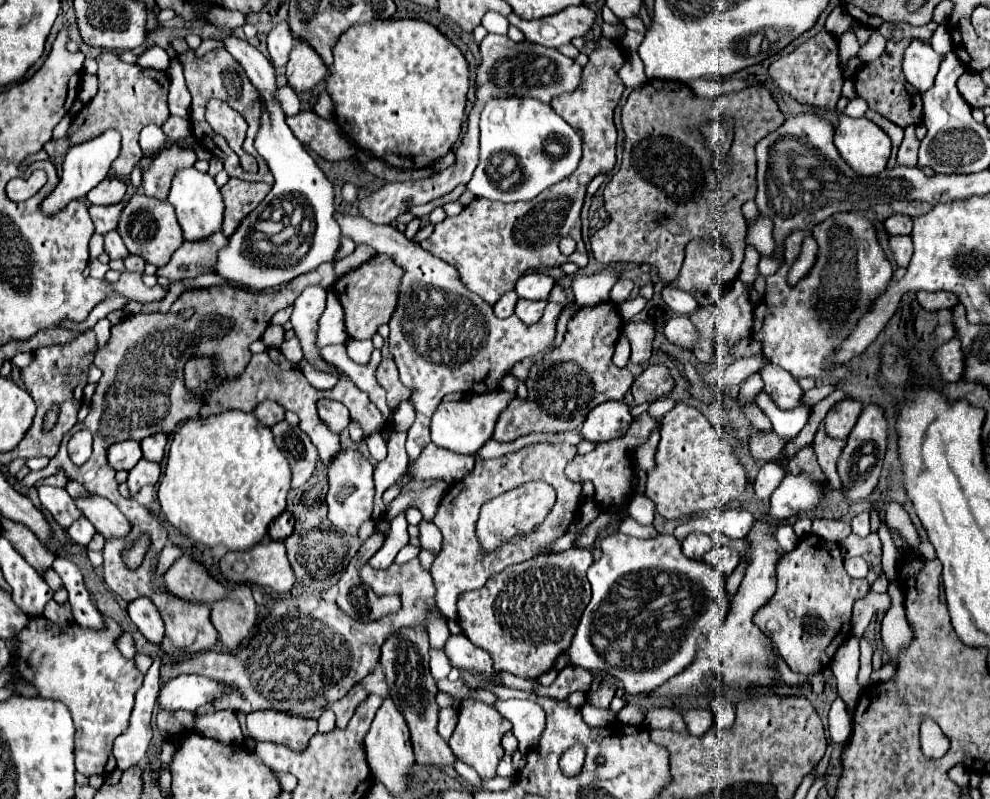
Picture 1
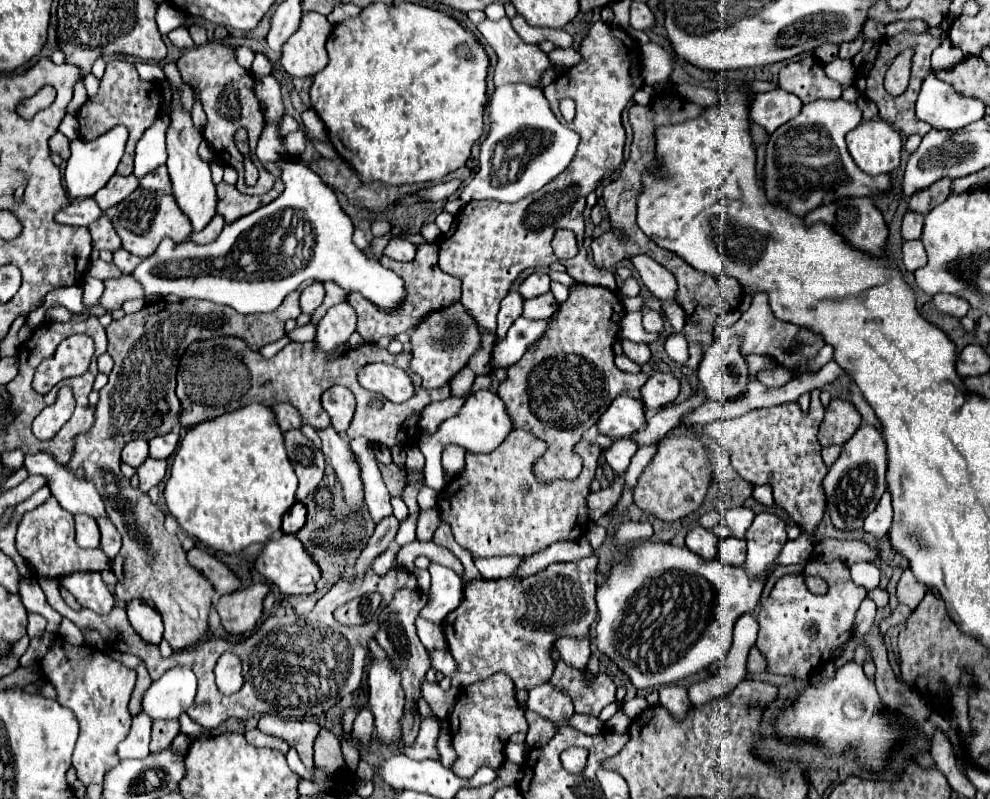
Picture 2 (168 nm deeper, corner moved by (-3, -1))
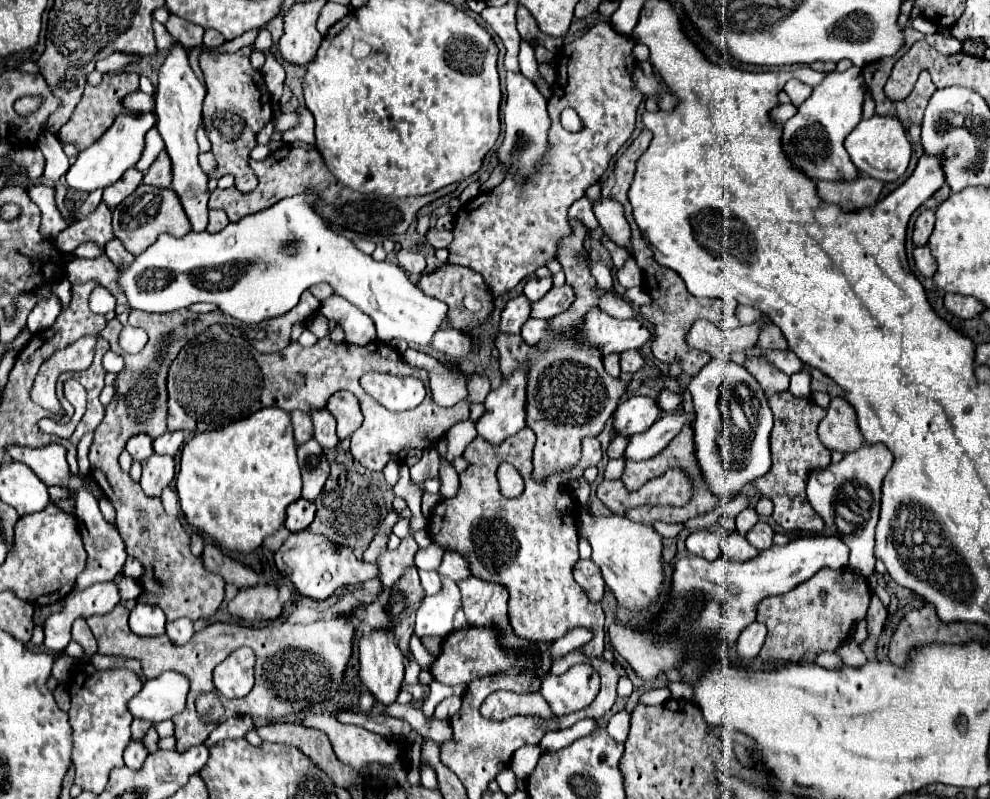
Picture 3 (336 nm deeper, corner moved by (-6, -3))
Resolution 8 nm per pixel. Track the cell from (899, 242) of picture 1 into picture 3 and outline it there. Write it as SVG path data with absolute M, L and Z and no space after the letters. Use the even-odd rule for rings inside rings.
M928 246L914 248L914 260L916 260L916 268L920 270L922 276L926 276L926 278L932 278L934 276L938 264L936 264L934 256L930 254L930 248Z

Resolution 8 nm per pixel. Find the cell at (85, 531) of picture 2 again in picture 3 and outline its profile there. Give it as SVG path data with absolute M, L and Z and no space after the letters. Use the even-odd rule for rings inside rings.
M86 486L78 488L78 492L76 492L76 520L78 520L78 530L82 534L82 540L86 546L86 552L88 552L88 562L84 566L84 572L78 576L74 590L84 590L96 582L114 580L114 576L122 572L124 562L128 558L126 546L122 544L122 538L120 538L116 526L106 522L104 516L100 514L98 500Z

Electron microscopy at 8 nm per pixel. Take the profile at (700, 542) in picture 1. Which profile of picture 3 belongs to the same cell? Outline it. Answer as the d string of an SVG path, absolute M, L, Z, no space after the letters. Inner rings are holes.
M696 530L688 536L686 546L694 556L706 558L706 560L716 560L721 556L719 543L721 538L716 536L714 532L708 530Z

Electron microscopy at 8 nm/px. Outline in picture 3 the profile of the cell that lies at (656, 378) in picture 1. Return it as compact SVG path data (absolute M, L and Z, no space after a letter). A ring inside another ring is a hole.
M662 390L660 398L658 398L658 406L662 408L662 412L674 412L674 410L678 410L680 404L682 404L682 394Z

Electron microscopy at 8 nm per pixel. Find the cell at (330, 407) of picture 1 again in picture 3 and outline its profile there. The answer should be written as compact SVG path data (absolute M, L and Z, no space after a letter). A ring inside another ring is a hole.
M336 392L328 398L326 408L332 412L332 416L338 422L338 438L346 440L352 436L354 430L362 424L362 410L358 406L358 400L350 392Z

